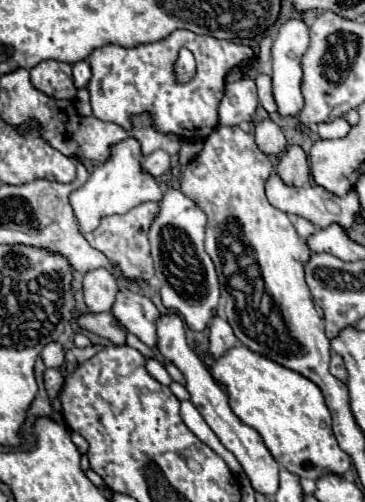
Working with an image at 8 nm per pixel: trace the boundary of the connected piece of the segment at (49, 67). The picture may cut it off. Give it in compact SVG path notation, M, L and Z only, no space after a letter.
M45 60L37 64L31 68L31 84L39 92L59 100L73 100L77 94L71 78L71 64L65 62Z

